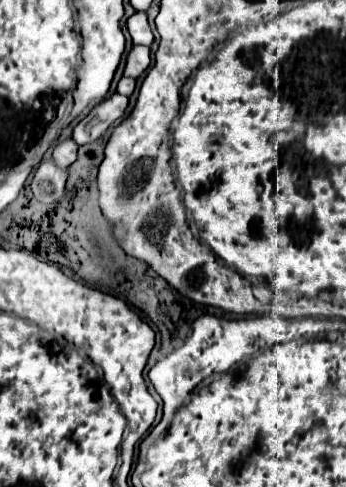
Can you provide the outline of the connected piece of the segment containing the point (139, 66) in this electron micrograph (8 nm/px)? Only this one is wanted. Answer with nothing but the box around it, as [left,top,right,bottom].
[125,45,151,79]

